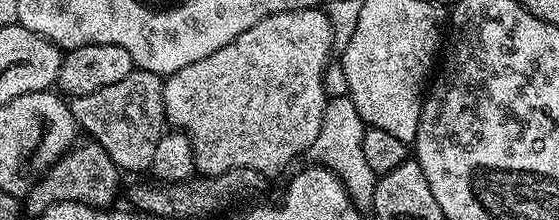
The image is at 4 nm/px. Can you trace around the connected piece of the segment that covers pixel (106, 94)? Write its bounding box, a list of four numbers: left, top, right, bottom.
[68,68,167,175]

